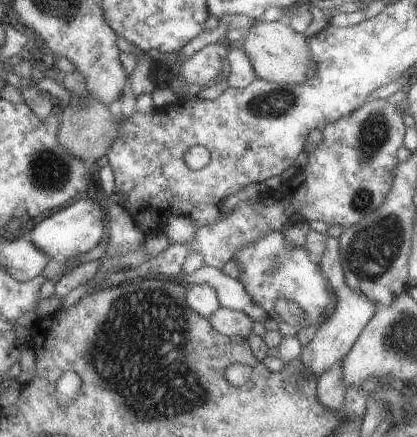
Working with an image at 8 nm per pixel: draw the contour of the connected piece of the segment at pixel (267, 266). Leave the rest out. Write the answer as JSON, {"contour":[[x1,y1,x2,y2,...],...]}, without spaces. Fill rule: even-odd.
{"contour":[[282,227,278,231,266,233,258,239,254,239,250,245,238,249,230,261,236,261,238,267,238,283,244,285,244,291,250,295,250,299,262,307,268,313,268,319,274,319,278,323,278,331,282,337,292,337,296,335,302,327,310,325,310,323,320,323,320,321,328,321,328,317,334,311,334,297,328,295,330,285,326,279,322,279,322,271,320,267,316,267,314,261,310,261,308,251,302,247,292,245,284,233],[276,301,290,301,292,305,300,307,302,311,302,321,296,325,288,325,284,323,276,311,274,311,274,303]]}

